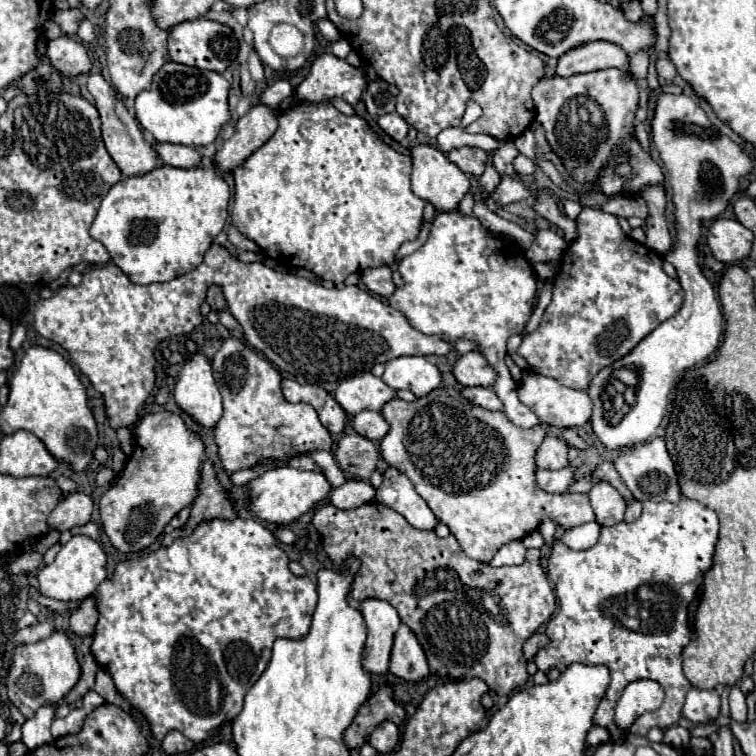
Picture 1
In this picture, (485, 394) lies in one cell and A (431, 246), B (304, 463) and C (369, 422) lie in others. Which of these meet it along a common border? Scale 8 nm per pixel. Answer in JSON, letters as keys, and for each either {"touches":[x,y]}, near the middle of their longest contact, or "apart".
{"A":{"touches":[498,398]},"B":"apart","C":"apart"}

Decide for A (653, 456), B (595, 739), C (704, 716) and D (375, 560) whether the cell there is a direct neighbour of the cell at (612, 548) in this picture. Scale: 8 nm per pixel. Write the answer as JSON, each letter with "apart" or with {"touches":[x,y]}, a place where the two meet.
{"A":{"touches":[662,500]},"B":{"touches":[603,728]},"C":{"touches":[682,703]},"D":{"touches":[553,591]}}

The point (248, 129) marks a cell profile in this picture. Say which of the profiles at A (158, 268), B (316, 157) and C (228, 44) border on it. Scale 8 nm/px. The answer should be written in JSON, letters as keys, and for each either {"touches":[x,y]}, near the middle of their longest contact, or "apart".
{"A":{"touches":[218,170]},"B":{"touches":[261,144]},"C":"apart"}

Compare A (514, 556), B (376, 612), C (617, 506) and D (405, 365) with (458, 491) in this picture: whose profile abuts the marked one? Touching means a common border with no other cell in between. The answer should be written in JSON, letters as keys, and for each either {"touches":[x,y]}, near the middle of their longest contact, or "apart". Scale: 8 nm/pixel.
{"A":{"touches":[502,545]},"B":"apart","C":{"touches":[591,506]},"D":{"touches":[429,392]}}

